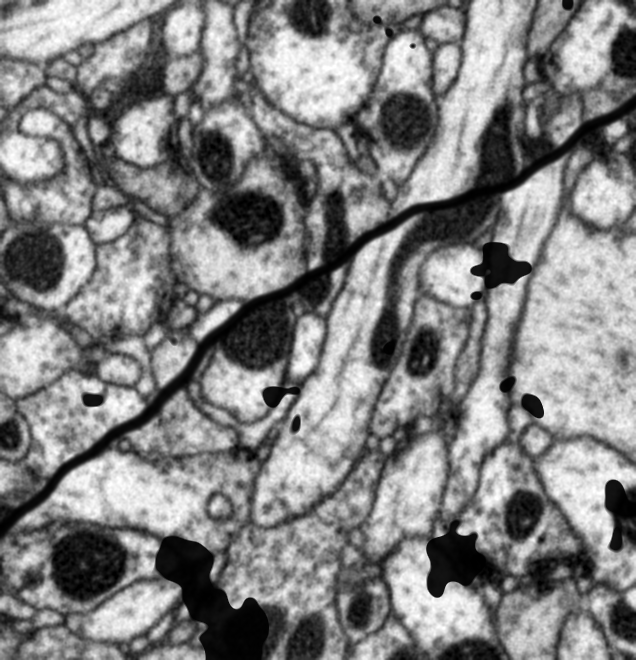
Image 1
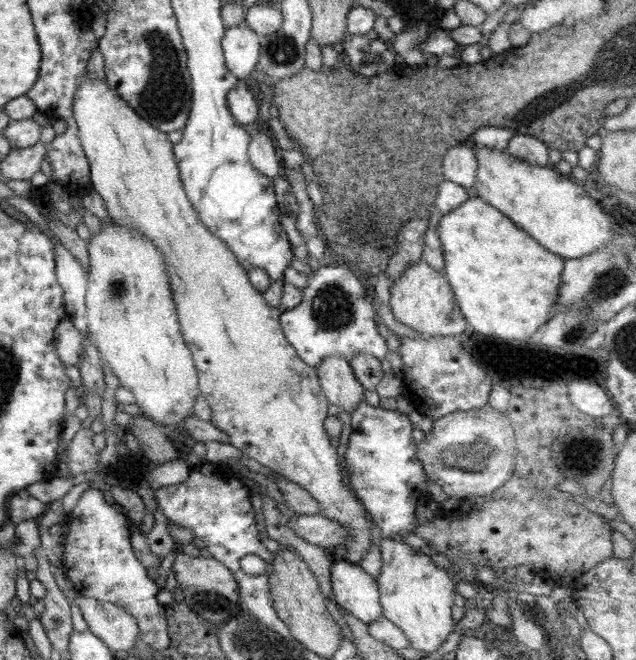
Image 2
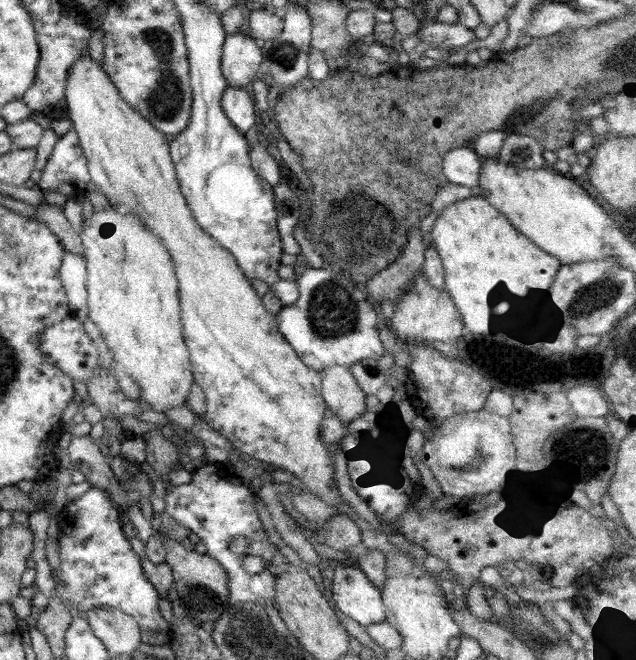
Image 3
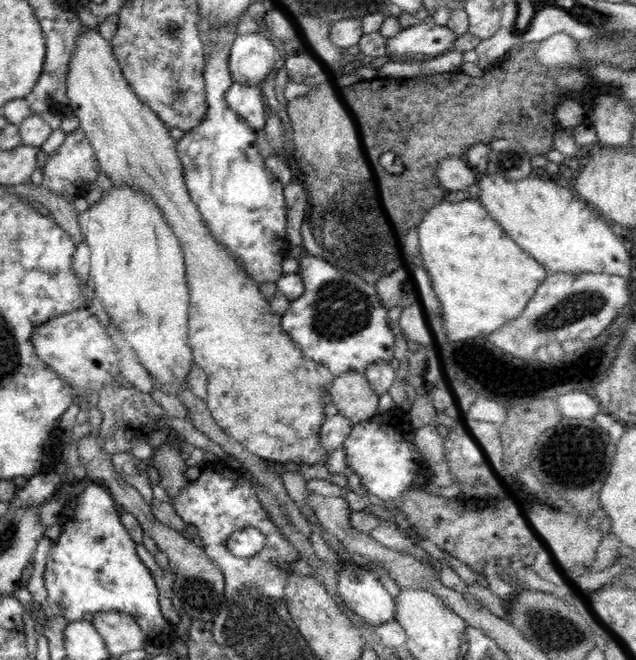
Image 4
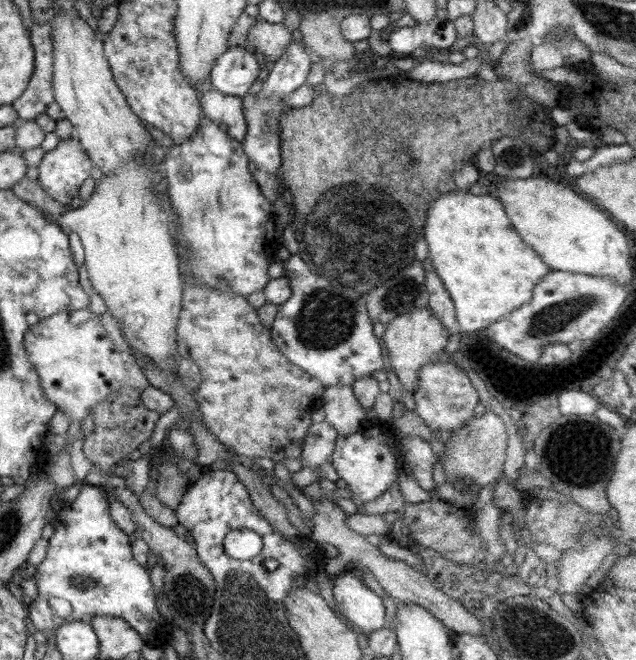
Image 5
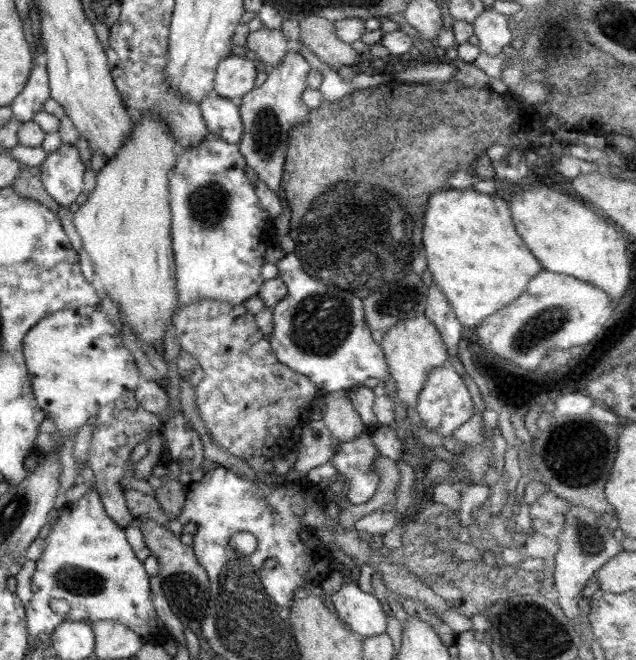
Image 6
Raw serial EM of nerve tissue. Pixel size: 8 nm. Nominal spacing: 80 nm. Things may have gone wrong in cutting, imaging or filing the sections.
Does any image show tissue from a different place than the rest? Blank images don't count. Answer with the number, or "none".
1

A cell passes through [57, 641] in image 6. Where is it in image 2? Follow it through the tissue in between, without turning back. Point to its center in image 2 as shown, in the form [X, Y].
[89, 655]

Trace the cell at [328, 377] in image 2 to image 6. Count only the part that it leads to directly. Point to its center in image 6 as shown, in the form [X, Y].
[339, 417]

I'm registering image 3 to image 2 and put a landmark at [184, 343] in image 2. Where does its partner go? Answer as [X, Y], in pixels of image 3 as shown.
[184, 343]

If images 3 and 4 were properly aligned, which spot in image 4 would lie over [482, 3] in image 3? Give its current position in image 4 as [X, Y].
[475, 7]

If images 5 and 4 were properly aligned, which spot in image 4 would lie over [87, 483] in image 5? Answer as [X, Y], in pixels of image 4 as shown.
[91, 481]

